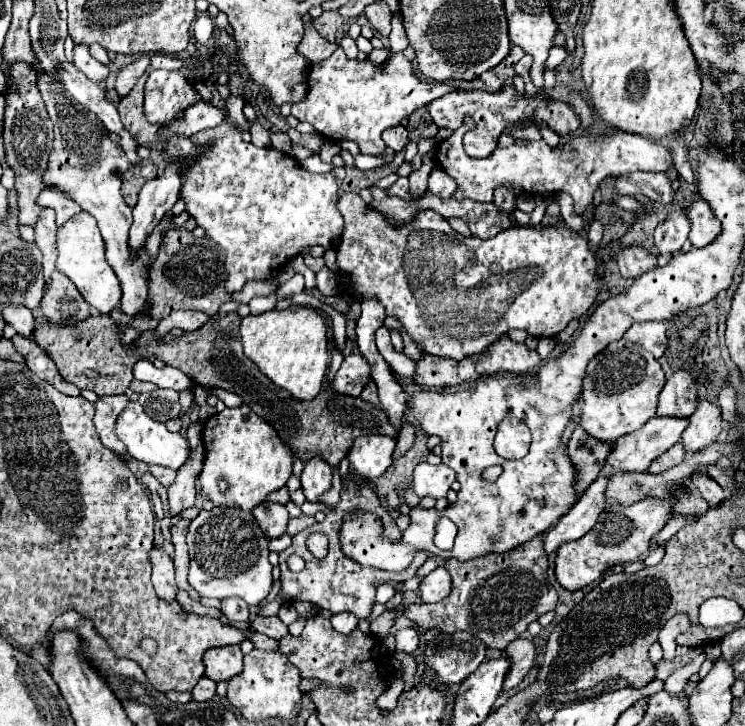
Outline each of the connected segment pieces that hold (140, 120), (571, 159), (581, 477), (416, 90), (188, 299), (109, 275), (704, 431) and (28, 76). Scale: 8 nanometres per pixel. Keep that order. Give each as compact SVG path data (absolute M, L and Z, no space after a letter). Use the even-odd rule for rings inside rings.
M145 72L141 78L137 80L135 88L129 92L129 96L121 98L117 110L121 114L121 122L123 126L133 134L133 138L145 146L147 142L153 142L157 138L157 126L151 124L147 118L145 118L145 112L143 112L143 84L147 80L149 72Z
M464 124L455 130L449 140L441 142L437 147L437 164L443 168L451 178L457 180L459 190L453 194L455 200L471 198L477 202L493 202L493 190L497 186L507 188L521 188L533 194L559 194L569 192L575 200L575 212L583 214L593 204L593 192L607 176L619 176L635 170L643 172L667 172L673 166L669 150L645 136L635 136L627 132L611 134L611 136L573 136L559 148L549 148L545 140L529 142L525 146L509 146L497 148L491 156L483 160L469 158L463 150L462 139Z
M577 428L569 440L569 454L577 466L577 490L587 490L587 486L599 476L613 448L611 442L601 442L591 438L583 428Z
M339 46L331 58L311 66L309 94L303 102L293 104L291 114L299 122L309 122L325 138L355 140L361 148L361 154L377 156L386 150L381 137L385 128L397 126L415 110L439 96L445 96L451 90L453 88L449 84L421 82L415 78L411 62L403 56L403 52L393 54L385 64L375 66L369 60L349 60Z
M171 228L163 236L159 256L149 272L149 300L153 302L149 316L161 320L171 310L199 310L211 316L221 304L231 300L231 294L225 290L225 278L225 252L213 240L197 238L185 228Z
M83 212L65 222L63 228L57 230L57 250L57 270L61 270L65 276L71 278L71 282L75 282L77 290L95 310L99 310L101 314L113 312L121 300L121 286L117 282L117 276L113 274L113 268L105 262L105 244L95 218Z
M699 400L697 410L689 416L691 424L683 434L685 452L699 452L713 444L723 428L721 410L709 400Z
M25 62L11 64L11 78L13 90L9 90L9 102L5 106L5 126L3 126L3 140L5 140L5 156L7 166L15 172L15 190L17 190L17 204L19 204L19 222L35 226L39 212L43 210L37 204L37 198L43 190L51 188L43 182L43 174L47 170L47 158L53 148L53 124L47 116L45 104L41 100L41 92L37 88L37 74Z

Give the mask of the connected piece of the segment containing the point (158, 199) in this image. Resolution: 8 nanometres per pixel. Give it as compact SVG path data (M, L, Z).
M205 144L205 146L195 146L193 152L189 154L179 154L179 156L173 156L171 158L171 164L165 168L165 172L161 176L157 176L155 180L151 182L145 182L145 186L141 188L139 192L139 202L137 206L133 208L133 226L131 226L131 232L129 232L129 246L133 250L133 254L145 244L147 236L151 234L151 230L161 222L161 218L173 208L173 204L179 200L179 192L181 192L181 176L185 174L185 170L189 170L203 154L205 150L209 148L211 144Z

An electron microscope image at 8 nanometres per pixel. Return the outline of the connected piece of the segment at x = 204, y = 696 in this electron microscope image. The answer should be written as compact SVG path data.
M203 676L203 678L197 682L197 686L191 690L191 694L193 694L193 700L197 700L197 702L211 700L211 698L215 696L215 682L213 682L211 678Z

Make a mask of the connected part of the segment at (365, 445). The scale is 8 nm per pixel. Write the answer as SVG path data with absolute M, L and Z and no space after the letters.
M361 436L353 442L353 450L349 450L347 458L351 470L361 478L379 478L393 464L393 450L397 440L391 436Z

